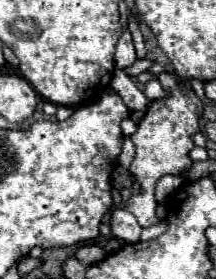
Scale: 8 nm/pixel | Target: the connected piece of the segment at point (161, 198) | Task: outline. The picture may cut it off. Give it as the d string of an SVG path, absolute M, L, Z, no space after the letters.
M163 176L157 182L157 188L155 188L157 202L165 202L169 196L173 196L179 190L181 184L183 184L183 178L181 176Z

